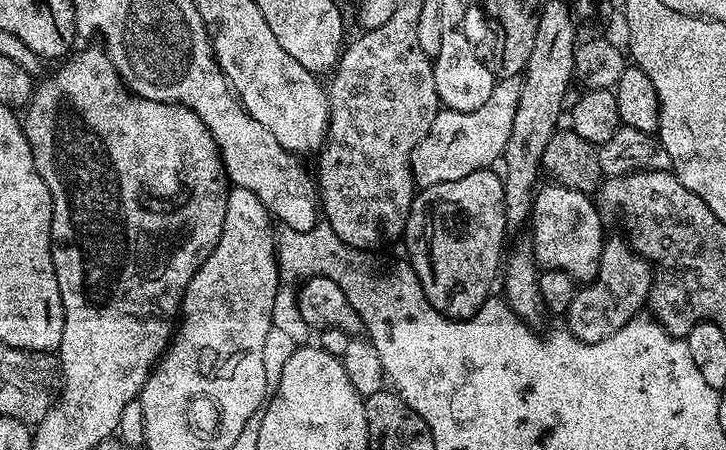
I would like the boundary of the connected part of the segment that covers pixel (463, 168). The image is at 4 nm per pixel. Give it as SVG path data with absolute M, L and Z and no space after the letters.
M500 78L497 79L494 90L490 90L490 98L486 98L486 103L482 106L478 106L478 110L473 112L459 112L453 108L444 108L437 112L434 122L430 122L430 130L426 134L426 138L422 138L422 142L418 142L418 146L414 146L412 151L412 178L417 189L429 188L435 184L441 184L442 182L458 182L458 178L466 178L466 174L474 174L481 170L488 170L493 167L492 163L499 161L503 157L506 150L506 142L510 142L510 130L512 129L512 123L514 122L514 114L516 113L516 107L518 106L518 98L520 97L520 85L521 81L516 78Z

